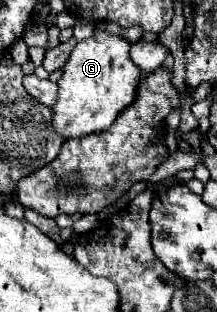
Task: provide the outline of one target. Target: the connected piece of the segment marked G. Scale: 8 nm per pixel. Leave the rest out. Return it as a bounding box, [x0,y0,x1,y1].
[52,32,142,138]

